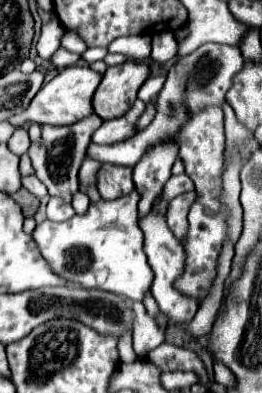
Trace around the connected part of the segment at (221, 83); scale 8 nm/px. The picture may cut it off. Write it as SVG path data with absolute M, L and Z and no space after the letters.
M207 43L195 49L191 55L181 57L167 73L167 81L161 89L161 93L155 97L157 115L149 127L139 131L135 137L115 143L115 145L95 145L89 143L87 157L97 159L101 163L113 163L113 165L129 165L133 167L147 147L163 141L163 139L177 139L179 127L183 127L183 119L187 119L187 111L199 111L199 107L207 107L207 103L221 105L225 101L225 93L231 87L231 79L239 67L243 67L243 57L239 47L235 45L221 45L221 43Z

